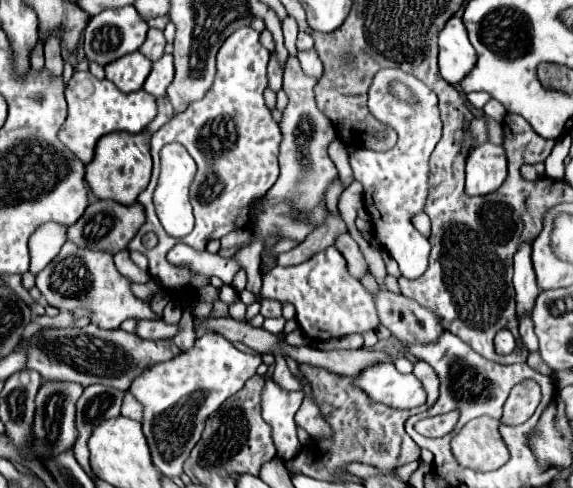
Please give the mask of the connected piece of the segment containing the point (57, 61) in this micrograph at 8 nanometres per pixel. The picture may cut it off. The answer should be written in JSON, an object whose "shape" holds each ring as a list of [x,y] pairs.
{"shape":[[[49,40],[45,44],[45,70],[51,78],[59,78],[63,74],[63,58],[59,40]]]}

